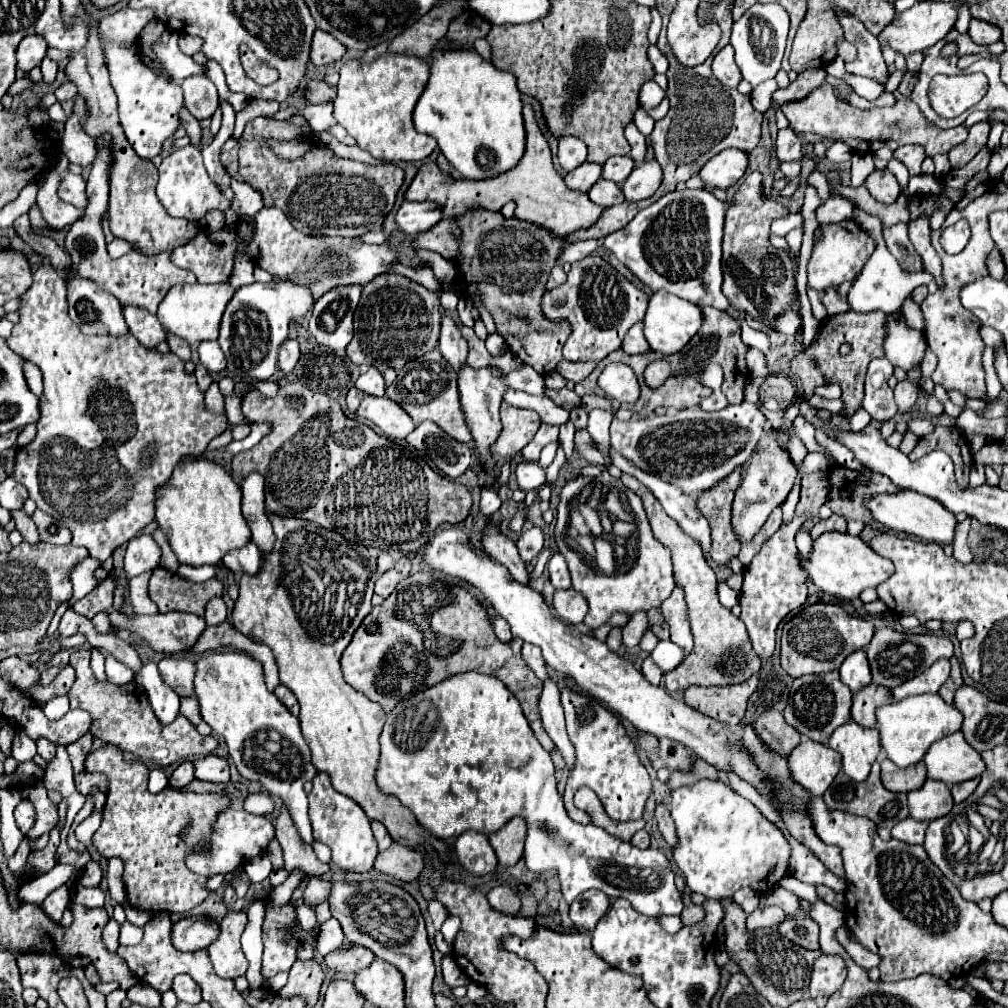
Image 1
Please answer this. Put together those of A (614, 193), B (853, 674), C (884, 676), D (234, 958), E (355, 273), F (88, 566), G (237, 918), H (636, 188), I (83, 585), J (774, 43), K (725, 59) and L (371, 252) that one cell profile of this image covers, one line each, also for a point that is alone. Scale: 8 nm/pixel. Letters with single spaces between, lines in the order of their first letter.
A
B
C
D G
E L
F I
H
J
K

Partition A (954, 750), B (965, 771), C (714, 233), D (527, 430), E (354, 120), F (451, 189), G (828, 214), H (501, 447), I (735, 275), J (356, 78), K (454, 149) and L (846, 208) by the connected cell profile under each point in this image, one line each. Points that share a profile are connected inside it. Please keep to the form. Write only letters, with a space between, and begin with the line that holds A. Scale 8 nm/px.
A B
C
D H
E J
F
G L
I
K

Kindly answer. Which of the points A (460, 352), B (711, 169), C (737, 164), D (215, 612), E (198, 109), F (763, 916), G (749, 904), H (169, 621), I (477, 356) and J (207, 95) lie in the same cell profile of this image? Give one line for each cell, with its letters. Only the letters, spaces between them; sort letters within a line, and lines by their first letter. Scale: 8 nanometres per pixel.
A
B C
D
E J
F
G
H
I

